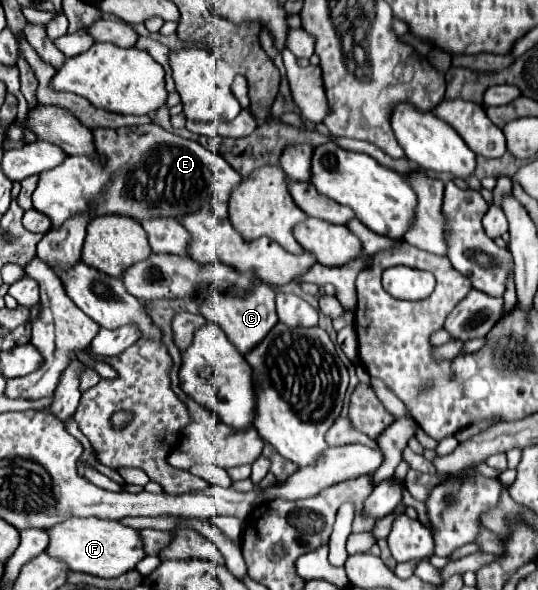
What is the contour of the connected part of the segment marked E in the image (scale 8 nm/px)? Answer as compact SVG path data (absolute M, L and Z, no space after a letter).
M152 122L126 128L94 128L92 136L98 158L66 156L60 166L40 174L32 202L34 210L50 218L52 230L58 230L66 220L80 214L88 214L90 218L118 214L138 222L150 218L182 218L210 206L212 184L230 184L230 190L234 190L242 182L242 176L220 154L214 154L198 142L172 134Z

